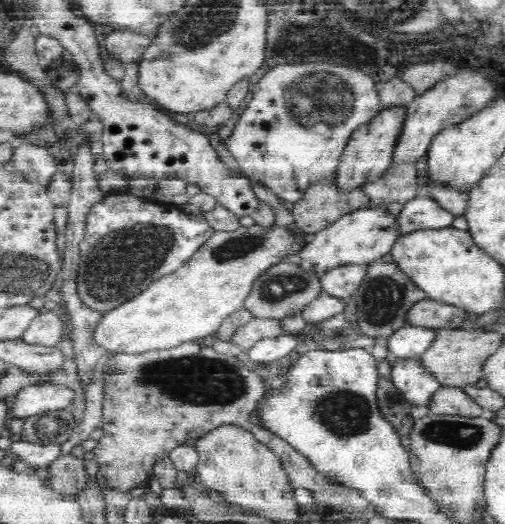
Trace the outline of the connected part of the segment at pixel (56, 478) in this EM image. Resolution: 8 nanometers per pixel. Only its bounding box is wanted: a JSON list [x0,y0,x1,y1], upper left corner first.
[44,452,87,494]

